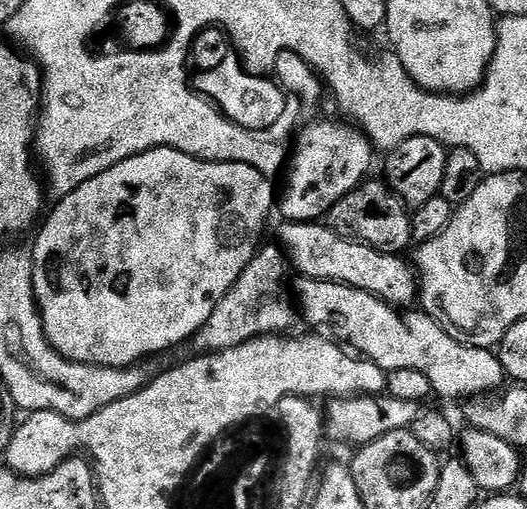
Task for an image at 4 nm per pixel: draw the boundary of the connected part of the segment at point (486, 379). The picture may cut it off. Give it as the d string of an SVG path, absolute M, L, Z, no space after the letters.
M304 276L296 280L295 302L304 321L306 318L313 328L330 326L332 337L338 343L352 348L380 370L415 368L415 372L423 372L423 376L431 380L433 394L441 398L468 400L500 391L506 385L505 369L492 349L464 346L459 340L447 336L441 325L428 314L413 311L413 308L402 312L382 298L338 282Z

